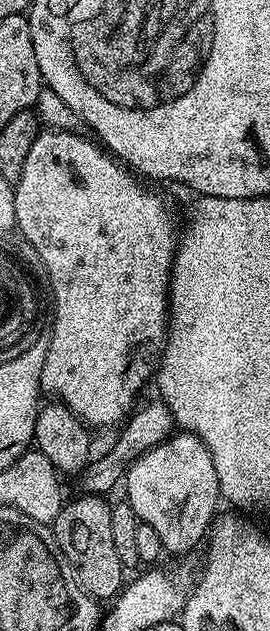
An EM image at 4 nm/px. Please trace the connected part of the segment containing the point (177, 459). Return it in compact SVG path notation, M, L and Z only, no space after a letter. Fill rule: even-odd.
M179 431L157 447L145 451L145 455L141 455L128 467L125 489L126 485L126 504L133 507L135 516L142 524L153 527L153 531L157 531L157 535L161 535L164 554L191 553L199 544L201 546L204 544L212 522L217 517L215 508L221 505L221 498L217 483L217 471L213 471L213 459L205 445L194 435Z

